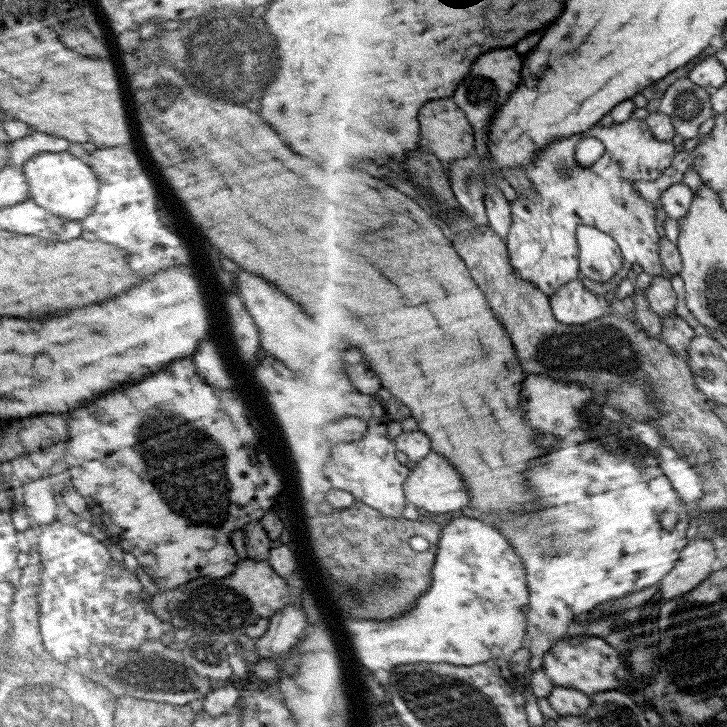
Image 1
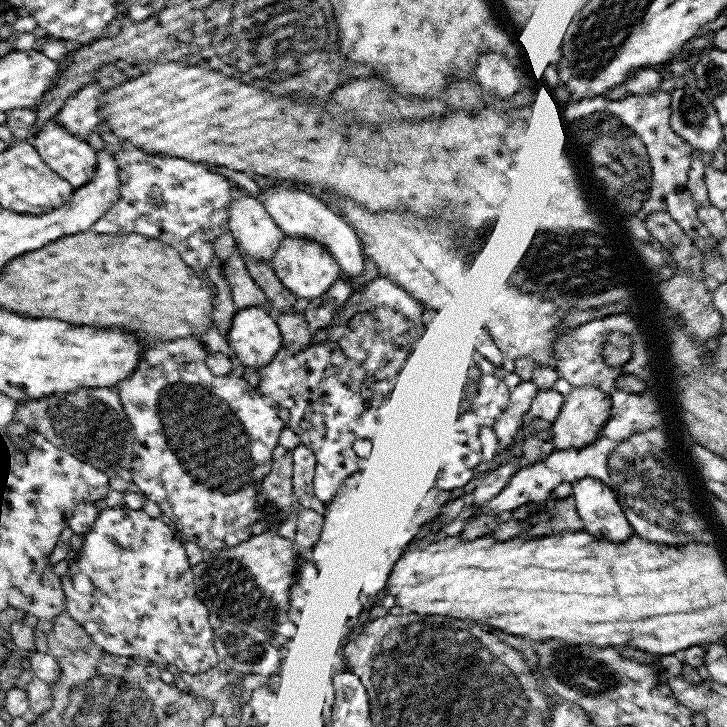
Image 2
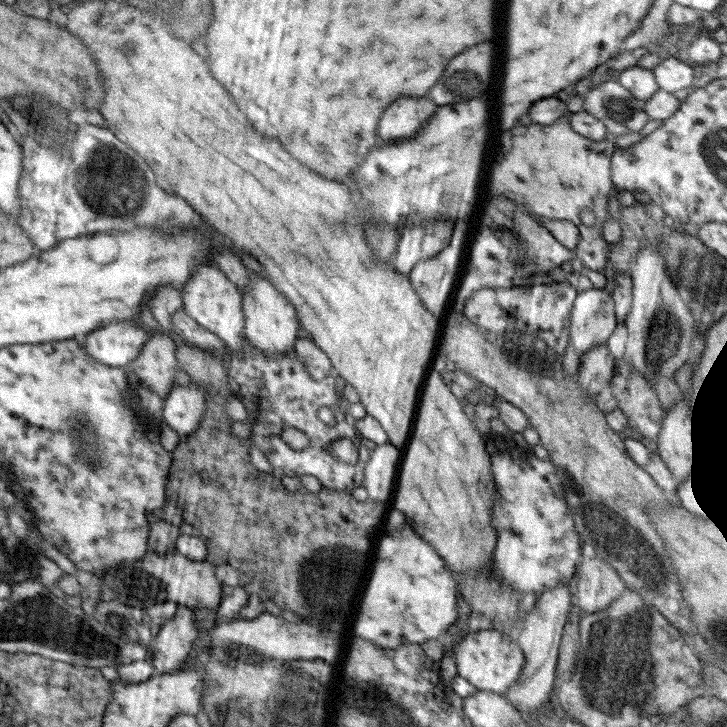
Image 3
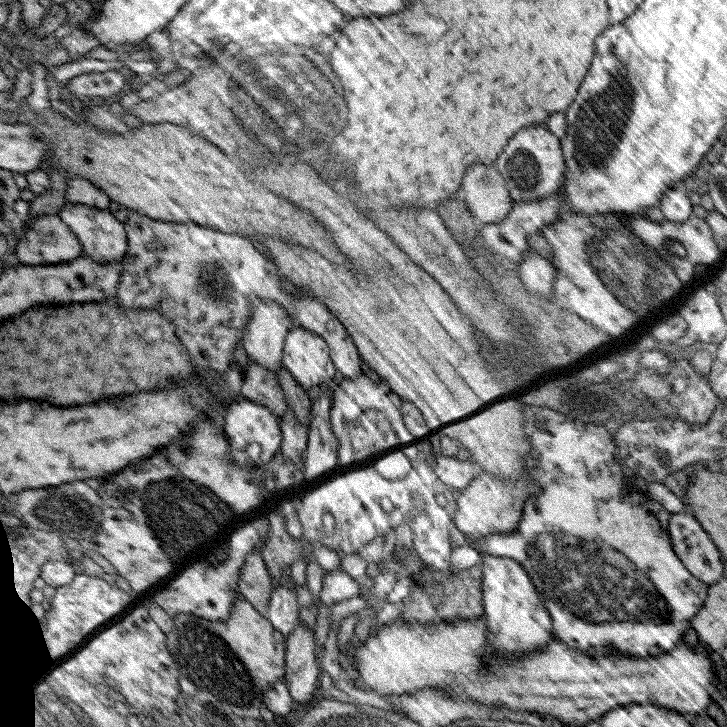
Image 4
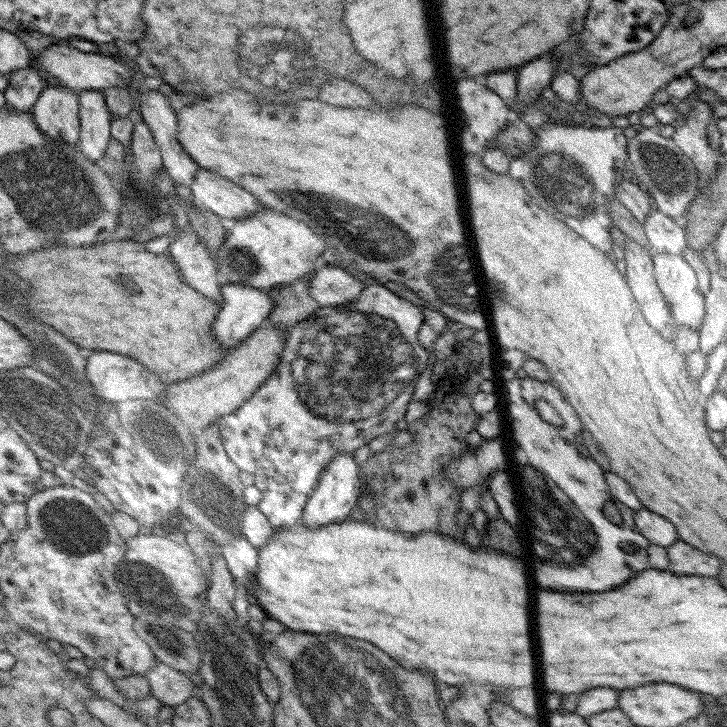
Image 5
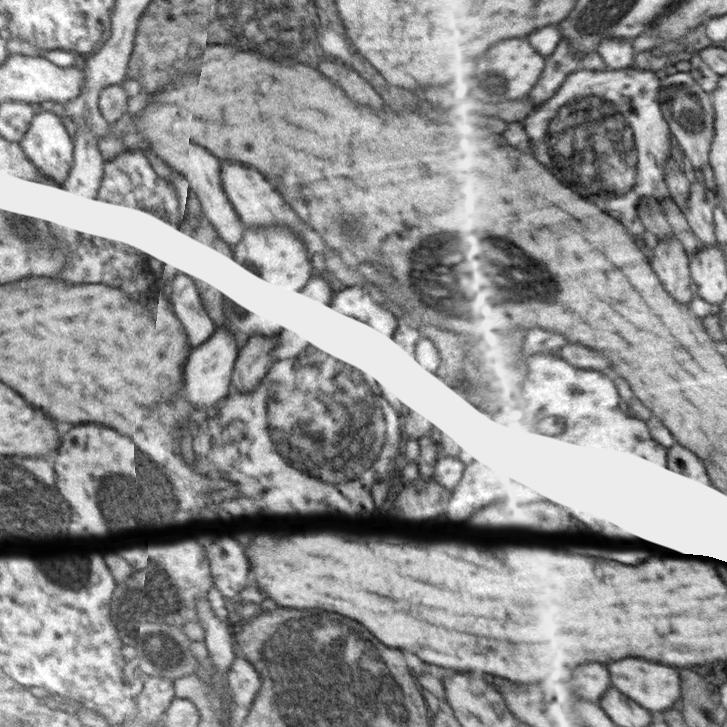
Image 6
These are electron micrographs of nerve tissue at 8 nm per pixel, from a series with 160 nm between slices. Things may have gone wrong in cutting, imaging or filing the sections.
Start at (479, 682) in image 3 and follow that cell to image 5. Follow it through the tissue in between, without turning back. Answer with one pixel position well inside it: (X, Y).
(665, 706)

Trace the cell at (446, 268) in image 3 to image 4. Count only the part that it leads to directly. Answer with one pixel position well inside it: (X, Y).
(628, 282)

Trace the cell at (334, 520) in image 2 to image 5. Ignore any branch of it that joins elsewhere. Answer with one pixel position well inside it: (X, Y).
(338, 493)

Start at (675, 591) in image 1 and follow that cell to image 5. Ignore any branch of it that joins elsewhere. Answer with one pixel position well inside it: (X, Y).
(686, 560)

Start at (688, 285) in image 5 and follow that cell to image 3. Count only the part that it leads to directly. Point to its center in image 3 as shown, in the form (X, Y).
(595, 369)

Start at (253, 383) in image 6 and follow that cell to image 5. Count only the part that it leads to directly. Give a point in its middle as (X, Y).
(294, 305)

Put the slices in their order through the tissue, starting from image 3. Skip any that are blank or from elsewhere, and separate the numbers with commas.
3, 1, 4, 2, 6, 5

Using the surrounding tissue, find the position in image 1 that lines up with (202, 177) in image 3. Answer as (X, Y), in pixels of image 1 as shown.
(225, 213)

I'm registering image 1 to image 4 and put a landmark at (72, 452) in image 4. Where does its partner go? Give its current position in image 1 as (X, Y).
(57, 364)

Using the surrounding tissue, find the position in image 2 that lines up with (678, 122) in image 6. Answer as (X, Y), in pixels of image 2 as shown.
(694, 136)

